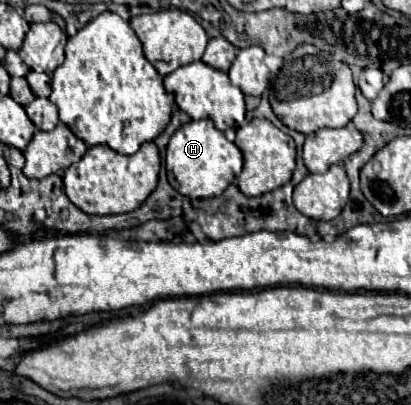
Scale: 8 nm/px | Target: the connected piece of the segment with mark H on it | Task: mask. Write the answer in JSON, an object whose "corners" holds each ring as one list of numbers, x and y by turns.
{"corners":[[191,120,183,124,169,140,165,157,166,169,173,172,179,182,179,194,187,198,213,198,221,196,223,190,239,176,243,166,241,150,225,138,215,124,205,120]]}

